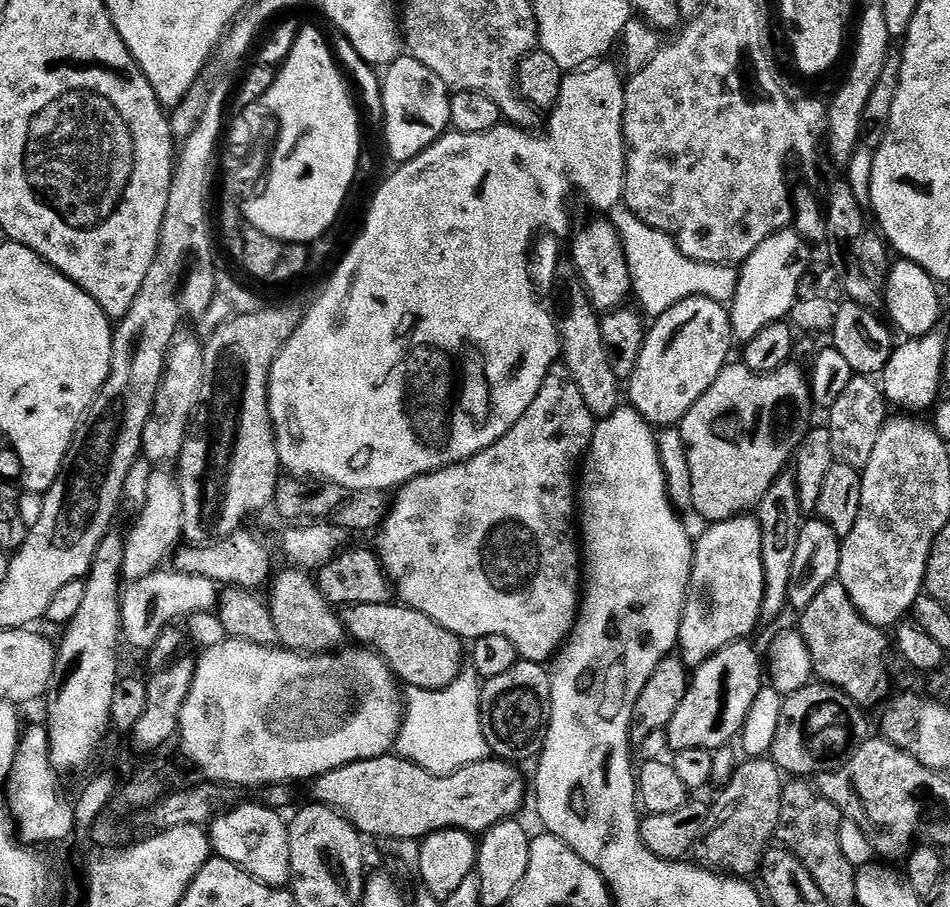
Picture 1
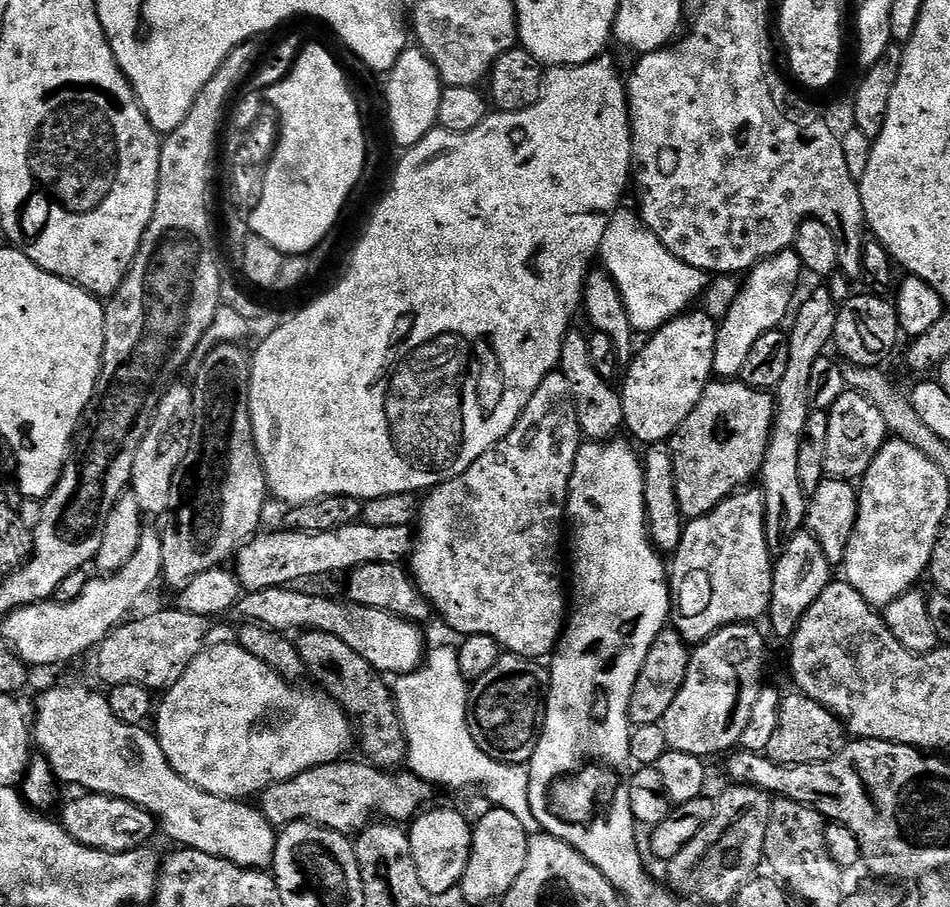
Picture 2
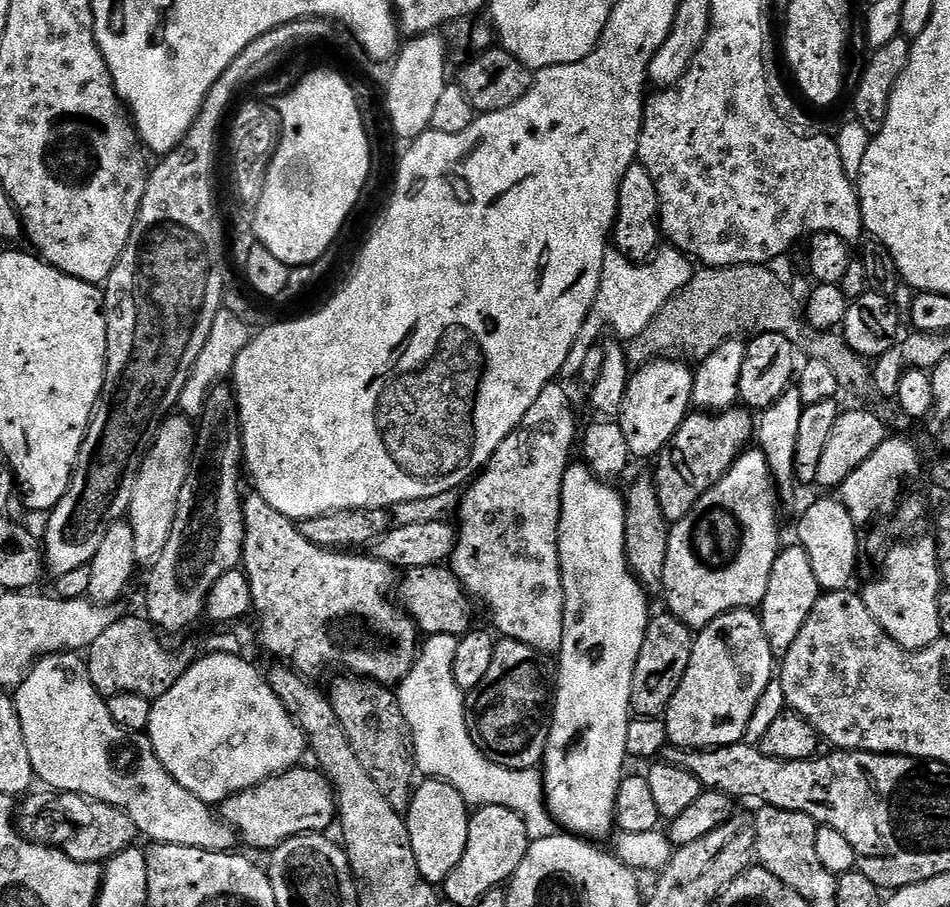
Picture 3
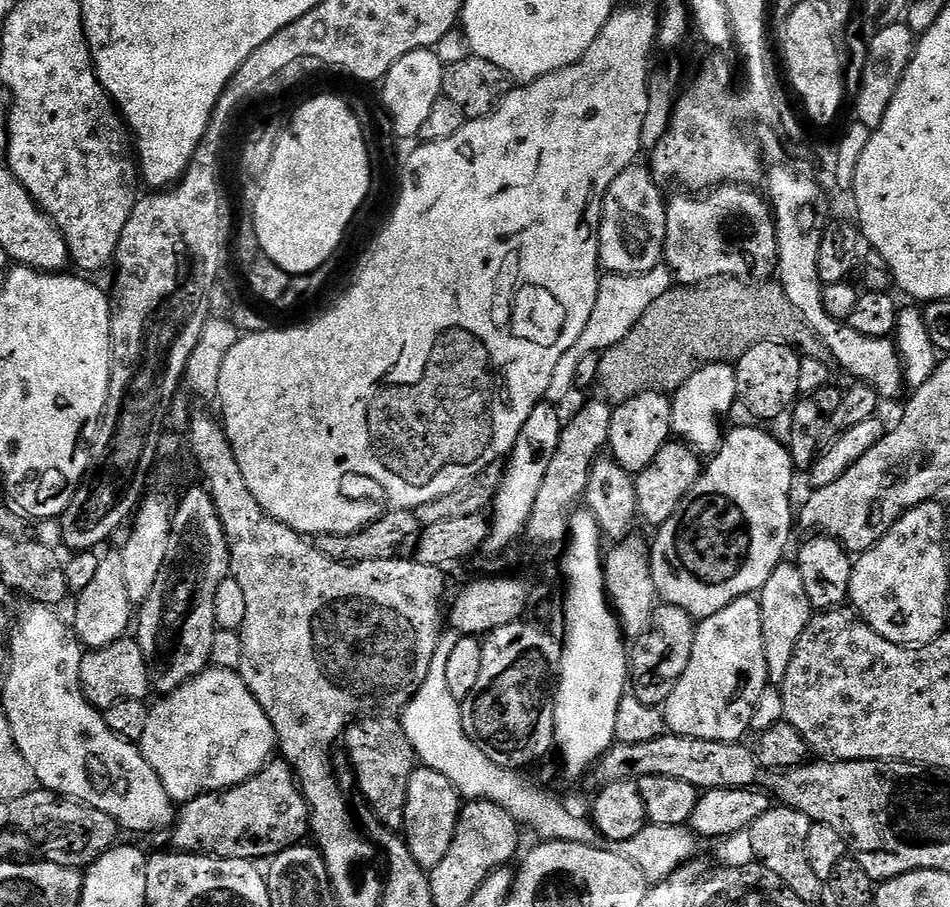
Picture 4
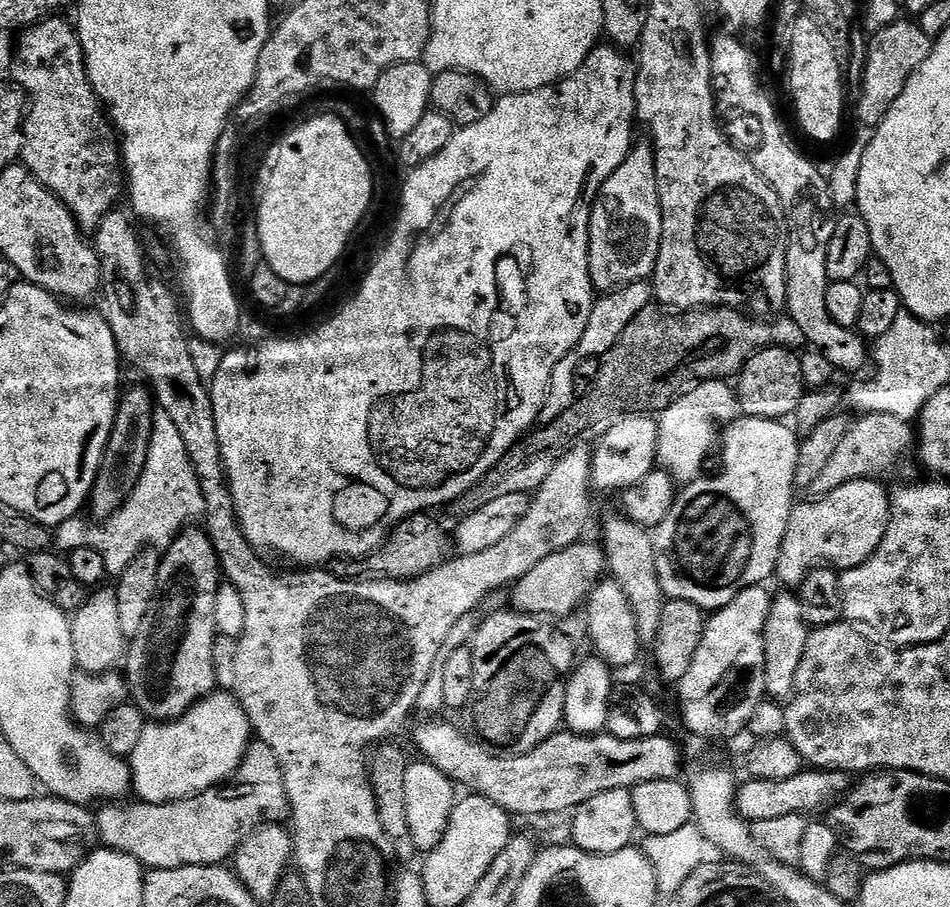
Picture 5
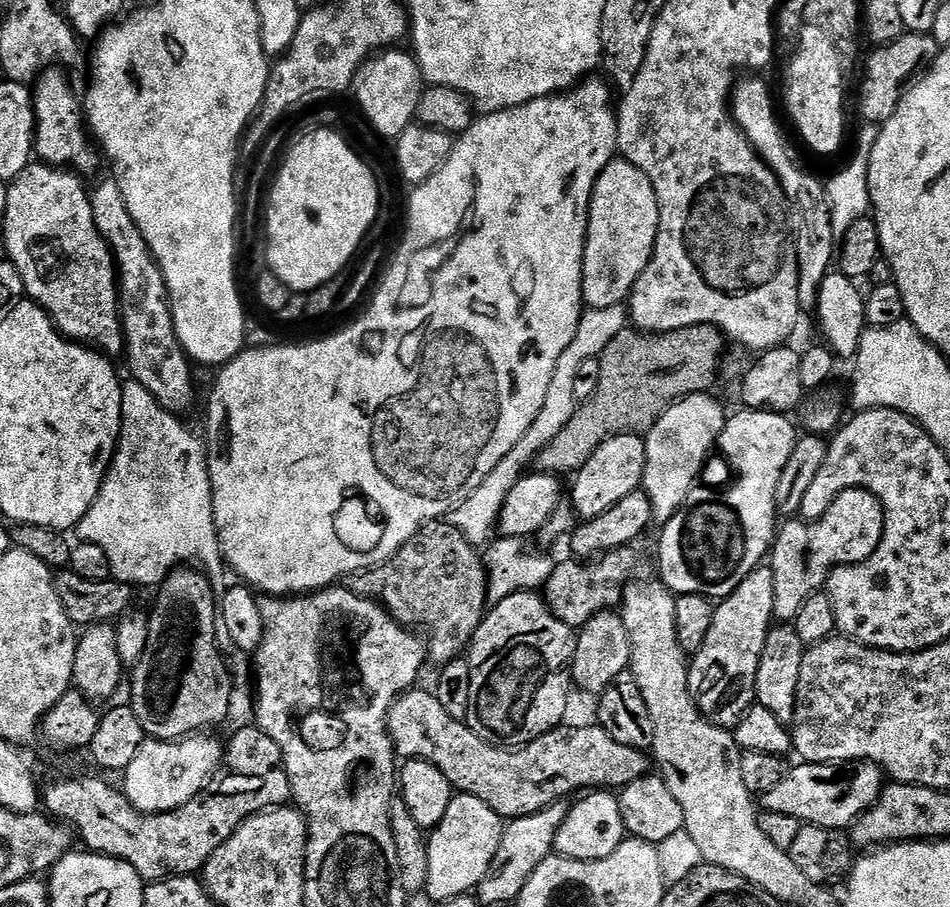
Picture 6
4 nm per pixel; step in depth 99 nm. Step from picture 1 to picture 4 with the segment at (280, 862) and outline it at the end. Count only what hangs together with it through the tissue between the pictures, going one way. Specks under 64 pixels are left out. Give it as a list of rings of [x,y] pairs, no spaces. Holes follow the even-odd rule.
[[[24,606],[20,621],[10,628],[7,641],[7,671],[4,680],[2,707],[10,722],[14,742],[30,762],[36,783],[49,793],[81,800],[88,808],[97,808],[102,814],[110,814],[121,829],[128,832],[160,832],[171,829],[174,823],[174,801],[166,794],[158,774],[146,762],[139,747],[131,740],[123,740],[106,726],[104,713],[95,708],[83,694],[79,680],[79,666],[85,653],[76,638],[75,631],[55,616],[48,606]]]

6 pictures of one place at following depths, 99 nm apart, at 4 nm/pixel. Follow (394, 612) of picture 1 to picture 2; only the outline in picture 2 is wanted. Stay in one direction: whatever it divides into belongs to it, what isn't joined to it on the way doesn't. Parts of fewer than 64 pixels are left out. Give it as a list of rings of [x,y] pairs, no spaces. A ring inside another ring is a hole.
[[[285,586],[244,592],[232,607],[231,619],[260,624],[281,634],[292,634],[295,628],[300,628],[299,630],[325,632],[334,638],[342,638],[342,642],[346,642],[346,646],[350,646],[354,654],[362,654],[362,658],[366,658],[370,666],[392,678],[414,672],[423,664],[426,647],[424,648],[424,636],[420,633],[421,625],[403,620],[401,616],[395,616],[386,610],[374,610],[370,606],[345,602],[343,599],[331,600],[328,596],[311,596],[308,592],[295,592],[296,590],[295,587]]]

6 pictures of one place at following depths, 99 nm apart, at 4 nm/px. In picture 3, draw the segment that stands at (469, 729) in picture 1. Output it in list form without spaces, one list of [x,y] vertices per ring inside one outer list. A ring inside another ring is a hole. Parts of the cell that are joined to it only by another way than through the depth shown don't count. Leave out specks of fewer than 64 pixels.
[[[450,634],[427,637],[419,645],[414,666],[398,685],[402,714],[406,718],[414,738],[417,769],[425,777],[441,780],[454,786],[454,790],[458,790],[458,794],[462,794],[462,798],[470,806],[506,806],[506,810],[514,810],[514,814],[518,814],[522,818],[522,822],[526,822],[526,834],[529,841],[557,835],[556,819],[548,811],[548,804],[544,800],[543,775],[536,768],[514,770],[506,766],[498,766],[498,762],[490,762],[490,758],[486,758],[486,754],[482,754],[482,750],[478,750],[478,746],[474,746],[474,738],[470,738],[470,730],[466,726],[466,714],[464,713],[466,693],[458,686],[458,682],[454,682],[454,653],[457,650],[457,637]]]

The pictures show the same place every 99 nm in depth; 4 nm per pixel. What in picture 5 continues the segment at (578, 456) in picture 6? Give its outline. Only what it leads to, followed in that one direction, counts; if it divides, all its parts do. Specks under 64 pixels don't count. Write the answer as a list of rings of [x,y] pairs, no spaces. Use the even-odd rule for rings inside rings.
[[[650,306],[642,310],[642,314],[638,314],[638,318],[630,322],[630,326],[626,326],[626,330],[622,330],[622,338],[618,338],[615,346],[599,361],[600,369],[596,372],[596,381],[593,382],[592,389],[585,396],[583,393],[576,399],[566,410],[566,414],[558,414],[554,422],[537,427],[517,440],[514,447],[469,492],[452,501],[450,511],[456,518],[463,518],[474,514],[474,510],[482,510],[482,506],[495,502],[497,498],[519,492],[535,494],[542,482],[546,482],[546,477],[550,475],[550,470],[554,470],[558,460],[577,444],[587,441],[587,436],[604,436],[606,430],[610,430],[610,426],[618,423],[623,416],[662,413],[672,405],[672,401],[684,395],[687,389],[701,384],[703,380],[728,380],[739,377],[746,362],[762,350],[796,350],[804,343],[804,335],[800,333],[798,326],[787,318],[753,318],[735,308],[701,308],[691,312],[677,311],[673,314],[663,307]]]

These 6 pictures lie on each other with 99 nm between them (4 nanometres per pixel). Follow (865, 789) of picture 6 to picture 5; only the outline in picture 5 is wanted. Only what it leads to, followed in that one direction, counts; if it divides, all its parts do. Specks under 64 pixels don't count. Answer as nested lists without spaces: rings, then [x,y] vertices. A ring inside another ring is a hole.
[[[805,770],[794,774],[794,778],[782,778],[782,782],[745,779],[736,793],[736,810],[749,825],[769,818],[783,818],[786,814],[823,813],[840,803],[854,787],[854,780],[846,772],[827,770]]]

